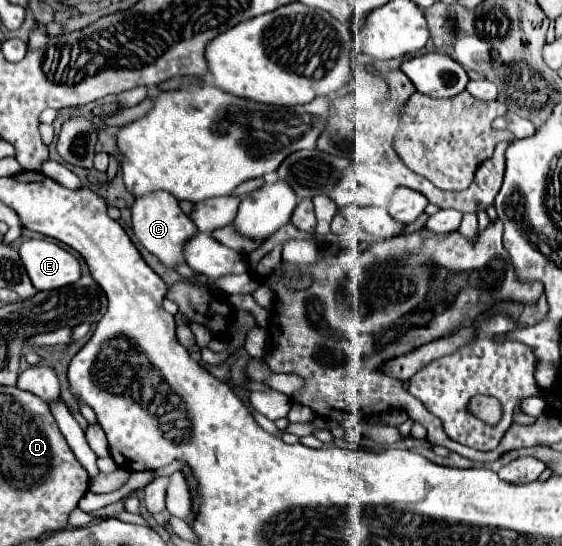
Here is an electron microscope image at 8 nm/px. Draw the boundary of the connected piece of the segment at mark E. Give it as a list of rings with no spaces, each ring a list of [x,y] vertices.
[[[26,239],[18,253],[38,291],[58,289],[80,279],[78,259],[48,239]]]

